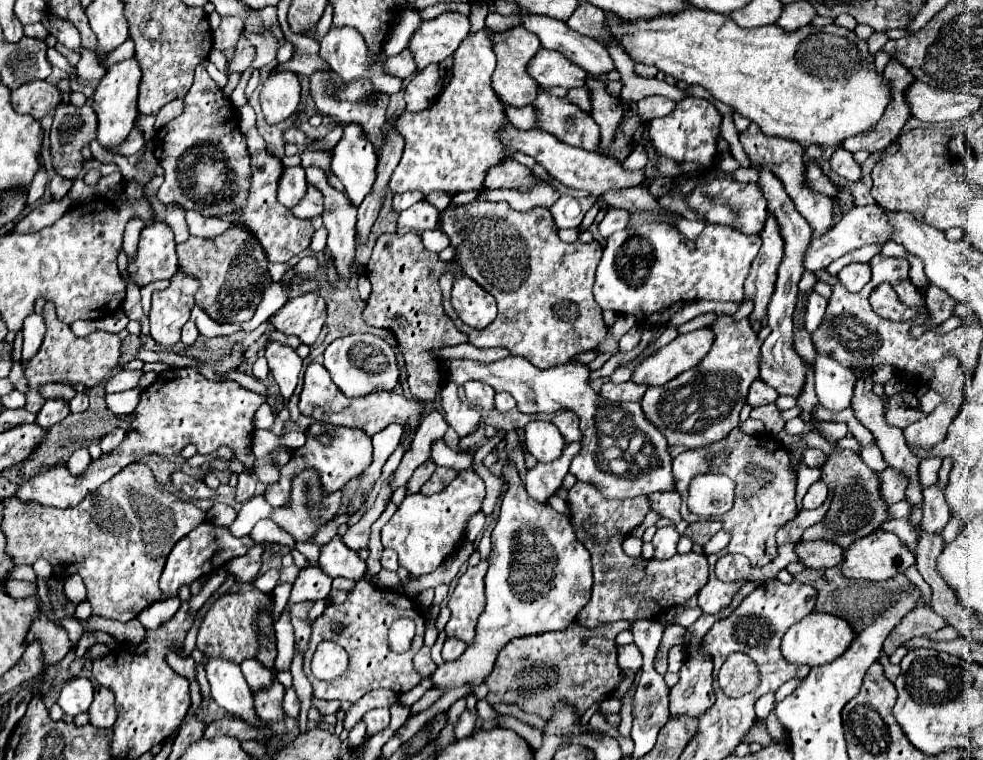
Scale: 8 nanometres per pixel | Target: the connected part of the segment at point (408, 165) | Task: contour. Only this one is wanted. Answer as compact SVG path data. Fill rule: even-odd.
M481 29L461 41L453 53L453 79L427 111L405 111L399 117L405 151L401 163L391 175L389 187L395 193L405 191L471 191L481 189L487 171L509 157L497 133L507 125L505 105L491 89L495 53L491 47L491 29Z

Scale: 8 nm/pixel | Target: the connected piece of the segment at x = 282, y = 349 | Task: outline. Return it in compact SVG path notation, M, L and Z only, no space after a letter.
M281 343L267 345L265 357L269 361L271 375L275 377L281 389L281 395L285 397L285 403L287 403L297 387L297 377L301 371L301 357L297 355L295 349L289 349L287 345L281 345Z

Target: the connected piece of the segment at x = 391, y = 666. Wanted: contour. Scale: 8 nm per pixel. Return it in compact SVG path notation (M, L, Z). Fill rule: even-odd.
M357 581L355 589L347 595L347 599L343 603L329 603L327 609L323 611L323 615L315 621L315 625L311 629L311 643L305 651L305 675L309 677L309 681L313 685L313 697L323 699L323 701L337 699L337 701L357 703L365 693L369 693L373 689L391 689L399 695L405 691L411 691L423 679L413 669L413 661L411 661L413 655L423 647L423 633L425 633L425 617L419 611L419 607L411 599L407 599L405 593L397 593L391 589L377 589L367 581ZM397 617L407 617L417 623L417 635L413 639L413 645L403 655L391 653L389 645L387 645L387 631ZM333 619L341 621L345 625L343 633L339 633L339 635L331 633L329 623ZM325 639L339 643L349 655L349 665L347 665L345 673L341 677L337 677L335 681L315 679L311 673L311 667L309 667L315 647L319 645L319 641L325 641Z

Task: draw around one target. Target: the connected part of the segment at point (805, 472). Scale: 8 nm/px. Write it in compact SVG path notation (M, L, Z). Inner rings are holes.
M801 462L797 471L797 486L795 501L797 505L797 512L803 510L802 500L807 493L809 487L821 478L820 468L810 468Z

